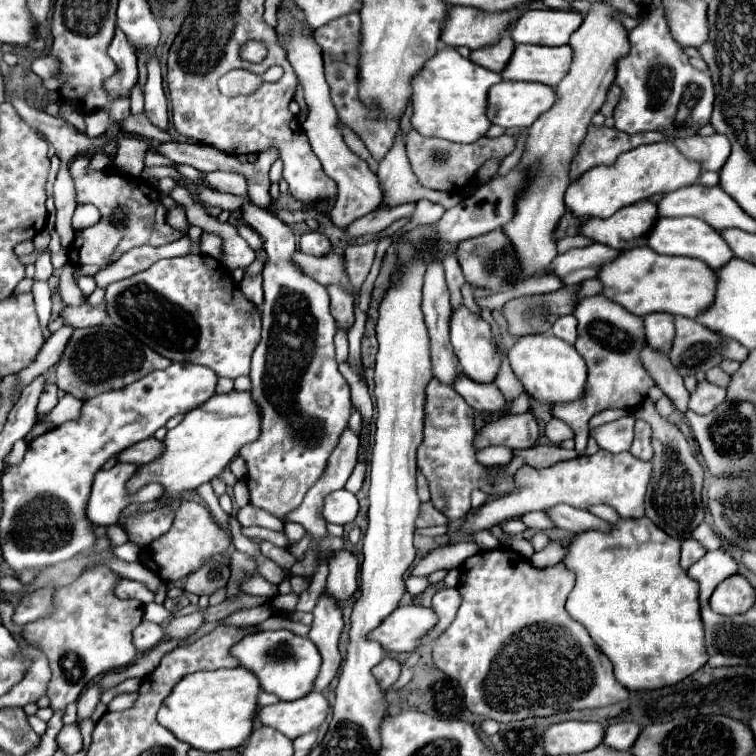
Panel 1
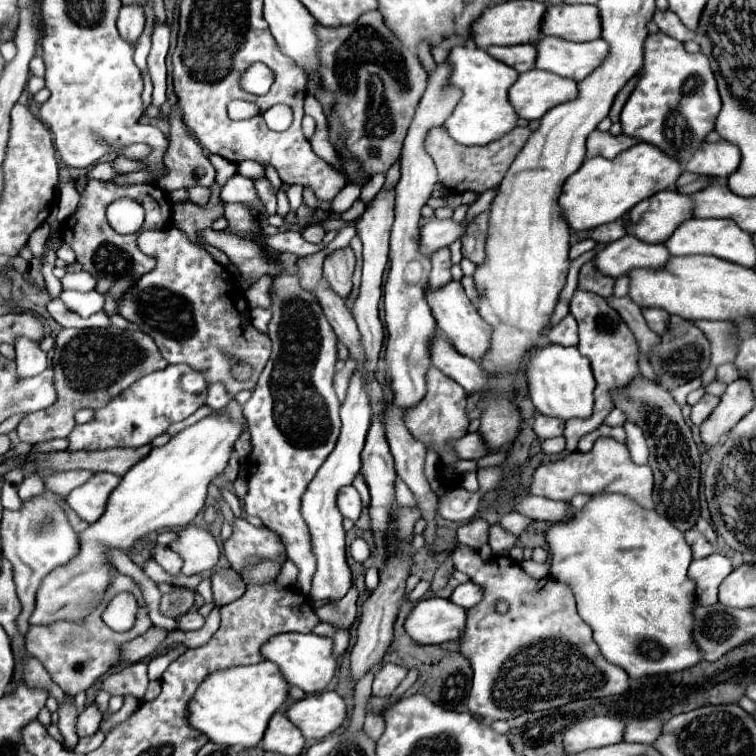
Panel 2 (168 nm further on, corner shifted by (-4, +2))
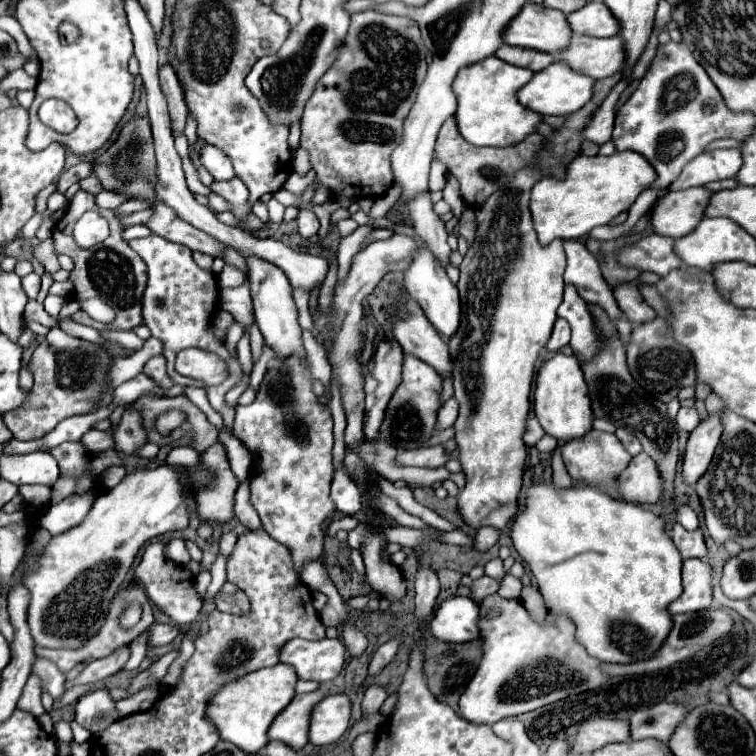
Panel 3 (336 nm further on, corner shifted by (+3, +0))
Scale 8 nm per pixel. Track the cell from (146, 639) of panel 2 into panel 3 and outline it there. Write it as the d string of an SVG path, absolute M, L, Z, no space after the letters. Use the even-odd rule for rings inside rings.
M129 645L117 647L111 655L103 657L103 659L91 661L91 663L79 673L79 677L77 677L73 683L67 683L67 689L71 689L73 685L95 683L95 681L101 681L101 679L105 679L105 677L109 677L109 675L115 675L117 671L123 669L123 665L129 661L129 657L131 657Z

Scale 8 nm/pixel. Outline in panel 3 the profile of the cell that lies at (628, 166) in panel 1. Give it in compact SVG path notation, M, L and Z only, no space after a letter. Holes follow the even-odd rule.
M615 151L609 157L585 157L579 155L567 165L563 181L543 179L533 187L531 213L533 225L541 245L547 245L555 237L559 239L581 239L589 235L593 227L607 225L613 217L627 211L641 191L645 191L657 173L645 157L635 151Z

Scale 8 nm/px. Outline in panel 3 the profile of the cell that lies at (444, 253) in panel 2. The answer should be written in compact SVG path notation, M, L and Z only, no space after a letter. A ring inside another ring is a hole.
M423 193L421 197L417 197L417 201L409 201L409 215L413 219L413 227L417 235L425 243L425 249L433 253L433 257L445 269L449 265L451 249L447 245L445 223L441 221L441 217L433 213L433 203L429 199L429 193Z

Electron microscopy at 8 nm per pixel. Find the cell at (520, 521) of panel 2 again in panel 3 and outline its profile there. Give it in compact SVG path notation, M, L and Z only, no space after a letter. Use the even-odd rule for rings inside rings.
M481 527L475 535L475 549L479 551L487 551L489 547L493 547L499 541L499 529L495 527Z

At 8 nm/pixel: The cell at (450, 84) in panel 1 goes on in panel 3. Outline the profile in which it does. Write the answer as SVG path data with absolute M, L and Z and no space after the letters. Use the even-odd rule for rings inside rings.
M493 55L459 69L453 81L453 91L457 95L455 121L461 137L477 147L507 147L533 133L541 121L541 115L519 105L515 97L519 85L527 83L529 77L533 77L529 69L509 65Z

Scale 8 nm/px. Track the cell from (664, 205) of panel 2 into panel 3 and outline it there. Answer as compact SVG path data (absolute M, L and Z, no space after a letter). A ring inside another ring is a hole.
M705 187L669 191L649 209L649 225L659 235L679 239L691 233L703 219L709 195Z

